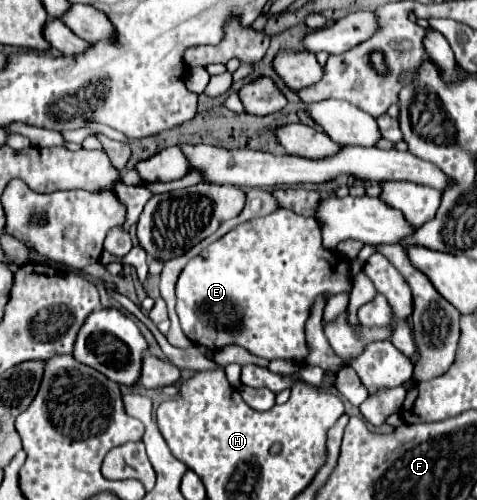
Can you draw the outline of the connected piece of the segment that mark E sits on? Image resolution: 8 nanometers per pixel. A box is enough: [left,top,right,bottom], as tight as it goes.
[176,207,352,363]

